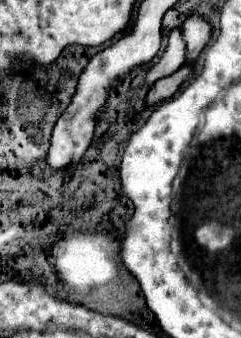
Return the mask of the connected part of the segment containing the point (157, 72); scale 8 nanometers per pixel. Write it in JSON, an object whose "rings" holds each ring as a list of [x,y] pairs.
{"rings":[[[177,28],[177,30],[171,32],[169,46],[167,46],[165,54],[161,56],[161,60],[147,70],[145,84],[149,84],[149,86],[155,84],[155,80],[161,80],[163,76],[169,76],[171,72],[177,72],[183,64],[185,64],[185,44],[183,44],[181,32]]]}

